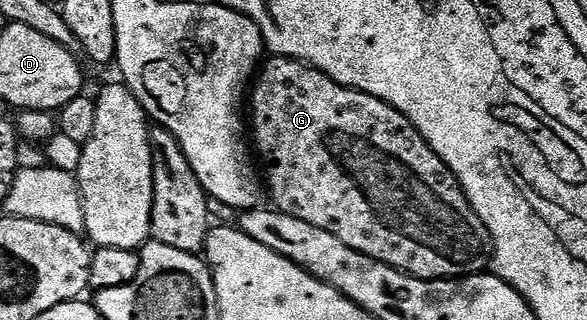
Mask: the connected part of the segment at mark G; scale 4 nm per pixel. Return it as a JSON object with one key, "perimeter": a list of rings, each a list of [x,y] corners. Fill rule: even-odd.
{"perimeter":[[[270,57],[257,72],[252,94],[248,99],[248,111],[249,114],[250,111],[254,114],[252,135],[254,131],[254,143],[258,146],[257,158],[264,172],[264,183],[268,188],[269,198],[270,195],[274,198],[273,206],[277,210],[283,211],[286,215],[292,215],[300,221],[308,221],[308,225],[316,225],[316,229],[324,229],[324,233],[332,233],[332,237],[344,241],[348,249],[356,249],[356,253],[364,257],[372,257],[392,269],[402,271],[405,275],[411,275],[417,279],[460,279],[463,275],[483,274],[491,266],[490,234],[484,221],[480,221],[480,217],[472,209],[460,181],[452,173],[452,169],[448,169],[446,162],[430,148],[428,141],[416,129],[416,125],[412,125],[412,121],[408,121],[408,117],[404,117],[404,113],[400,113],[392,105],[363,91],[340,85],[318,68],[300,63],[296,59]]]}

